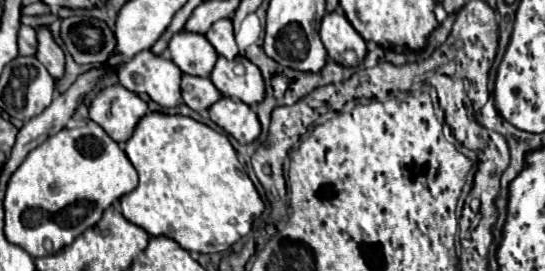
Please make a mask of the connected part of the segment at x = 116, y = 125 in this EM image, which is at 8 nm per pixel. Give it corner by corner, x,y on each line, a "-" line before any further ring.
121,84
103,88
89,106
89,118
119,144
131,138
137,122
145,114
147,104

